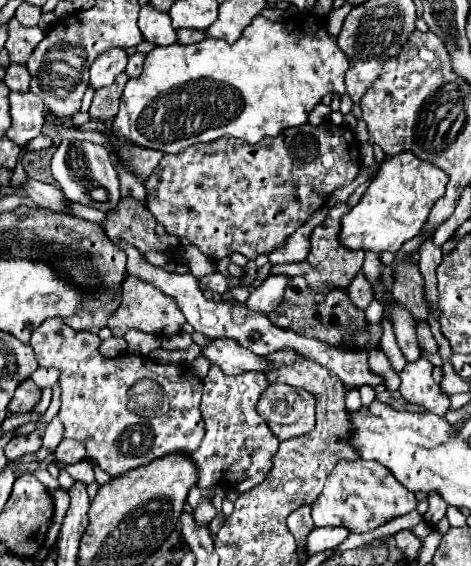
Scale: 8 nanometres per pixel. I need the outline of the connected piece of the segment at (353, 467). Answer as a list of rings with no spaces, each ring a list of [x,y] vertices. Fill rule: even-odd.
[[[354,460],[354,462],[338,462],[338,466],[330,472],[330,478],[324,484],[322,494],[312,504],[312,520],[314,526],[344,526],[352,532],[368,532],[376,528],[388,518],[396,518],[408,514],[416,508],[414,492],[406,490],[386,466],[370,460]],[[378,472],[384,472],[378,478]]]

